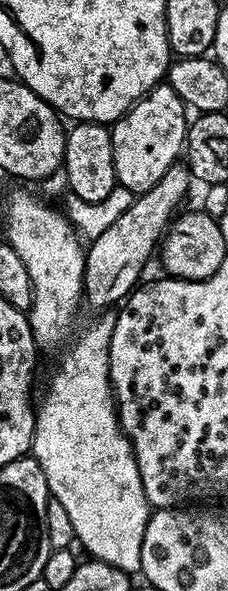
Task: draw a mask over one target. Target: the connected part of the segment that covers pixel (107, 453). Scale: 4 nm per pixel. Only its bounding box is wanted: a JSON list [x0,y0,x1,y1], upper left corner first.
[31,314,150,574]

